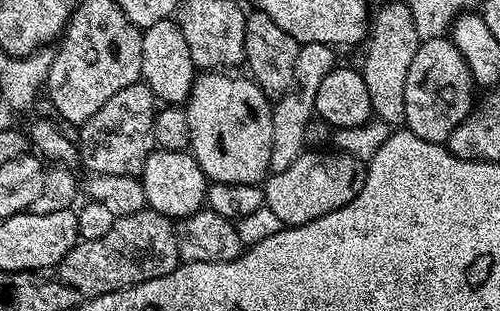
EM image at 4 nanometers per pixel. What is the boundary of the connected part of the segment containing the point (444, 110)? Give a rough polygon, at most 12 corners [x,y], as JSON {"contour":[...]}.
{"contour":[[450,38],[422,40],[405,77],[406,130],[446,144],[473,106]]}

